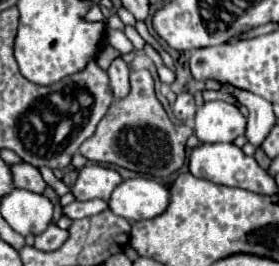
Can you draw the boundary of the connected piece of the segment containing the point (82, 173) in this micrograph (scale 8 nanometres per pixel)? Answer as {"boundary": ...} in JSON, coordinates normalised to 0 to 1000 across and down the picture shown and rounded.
{"boundary":[[[319,617],[283,639],[276,684],[254,707],[276,752],[391,752],[405,707],[434,684],[434,662],[405,632],[376,632],[355,617]]]}

